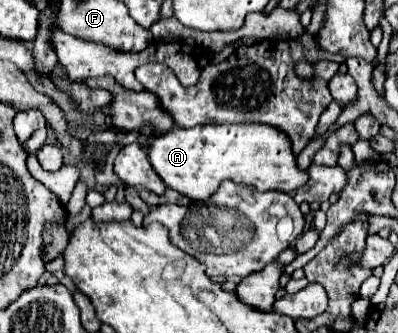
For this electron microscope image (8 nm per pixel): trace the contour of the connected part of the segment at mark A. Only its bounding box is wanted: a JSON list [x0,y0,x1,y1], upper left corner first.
[147,124,307,200]

